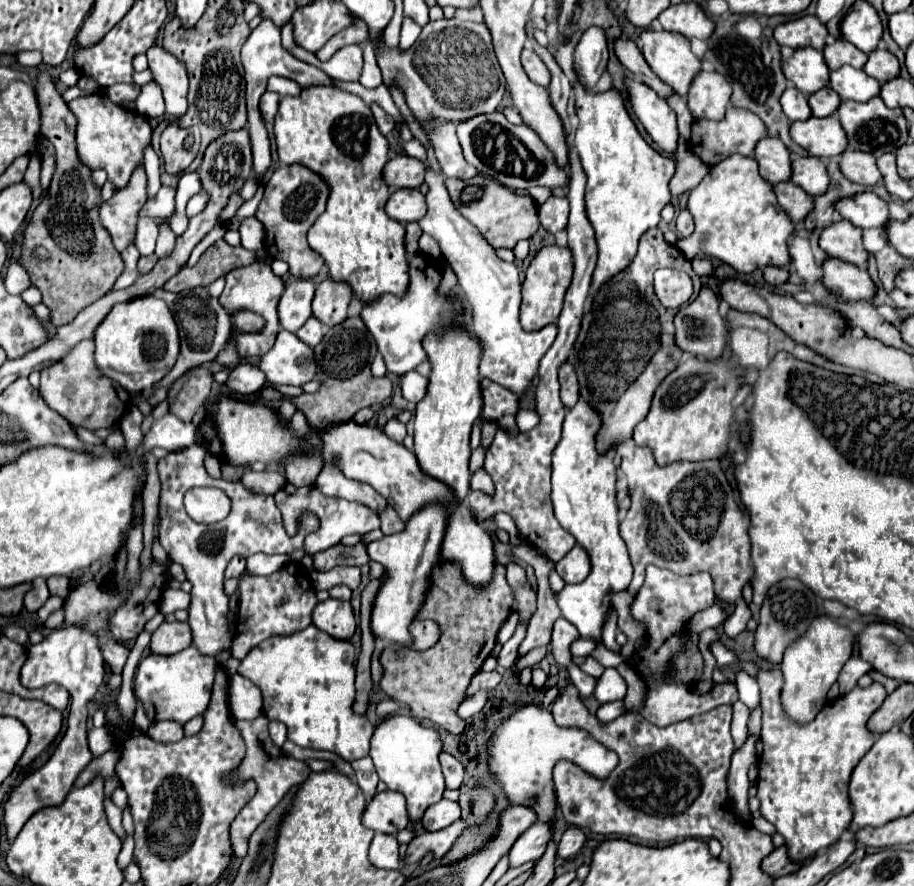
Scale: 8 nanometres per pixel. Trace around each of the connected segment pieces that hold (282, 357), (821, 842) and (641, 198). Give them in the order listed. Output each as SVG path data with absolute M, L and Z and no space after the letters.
M280 330L274 346L260 358L258 368L274 386L302 386L316 376L316 360L310 346L302 344L296 334Z
M778 666L762 670L758 676L762 700L762 756L758 762L758 798L762 816L776 826L786 838L788 854L794 862L804 862L822 848L834 844L852 820L848 796L850 774L876 742L868 730L868 718L882 706L888 696L884 686L872 682L868 688L856 686L834 702L826 704L820 714L808 722L794 722L782 706L782 670Z
M572 78L572 88L580 120L574 148L580 154L588 176L586 214L598 240L598 266L592 280L592 288L596 292L606 280L610 280L610 276L614 276L614 272L620 272L630 264L640 236L658 226L660 212L670 202L668 182L674 176L676 166L674 160L658 154L640 136L626 110L620 90L586 90L576 78Z

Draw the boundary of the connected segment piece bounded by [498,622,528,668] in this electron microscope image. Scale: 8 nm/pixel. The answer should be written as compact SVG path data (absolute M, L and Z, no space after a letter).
M518 622L516 632L514 632L514 634L512 634L512 638L510 638L510 640L508 640L508 642L502 646L502 652L498 654L498 664L500 664L500 666L510 668L510 666L514 664L514 660L518 658L518 646L520 646L520 642L524 640L526 628L528 628L528 624Z

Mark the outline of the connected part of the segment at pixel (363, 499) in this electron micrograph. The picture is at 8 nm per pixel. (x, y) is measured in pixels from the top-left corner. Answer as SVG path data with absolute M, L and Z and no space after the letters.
M326 462L316 478L316 488L326 494L326 496L336 496L336 498L344 498L344 500L352 500L364 506L370 506L374 512L382 512L388 502L368 484L358 482L358 480L348 480L342 470L338 466L334 466L332 462Z

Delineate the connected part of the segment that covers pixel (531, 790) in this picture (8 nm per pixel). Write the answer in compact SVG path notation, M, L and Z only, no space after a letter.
M528 704L506 718L488 740L488 766L492 778L502 786L504 796L512 804L530 806L542 824L548 824L554 834L556 824L556 790L552 770L558 760L578 764L586 774L606 780L618 766L618 754L594 740L582 728L562 728L552 720L550 710Z

